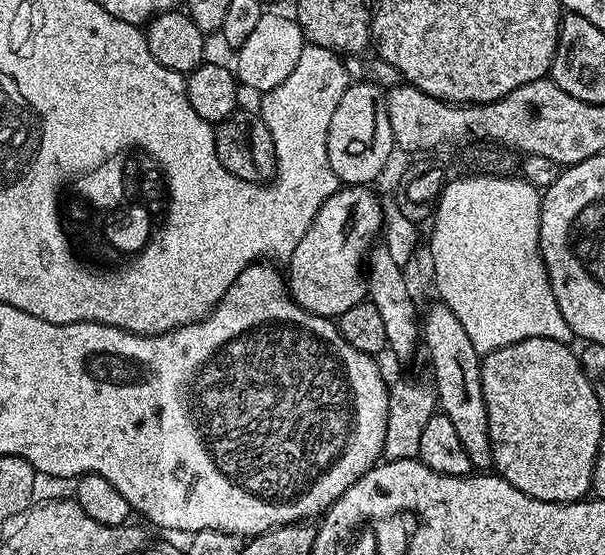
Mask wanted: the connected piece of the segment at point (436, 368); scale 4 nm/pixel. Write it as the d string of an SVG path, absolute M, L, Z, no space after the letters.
M434 303L429 310L424 310L423 349L429 352L429 365L433 368L431 384L436 392L436 404L440 412L451 419L455 427L455 435L459 435L459 443L463 443L463 451L467 451L467 459L471 459L473 469L489 471L493 469L493 448L489 438L487 423L487 403L483 399L483 383L481 382L482 354L475 351L475 343L463 331L463 323L455 316L451 307Z

